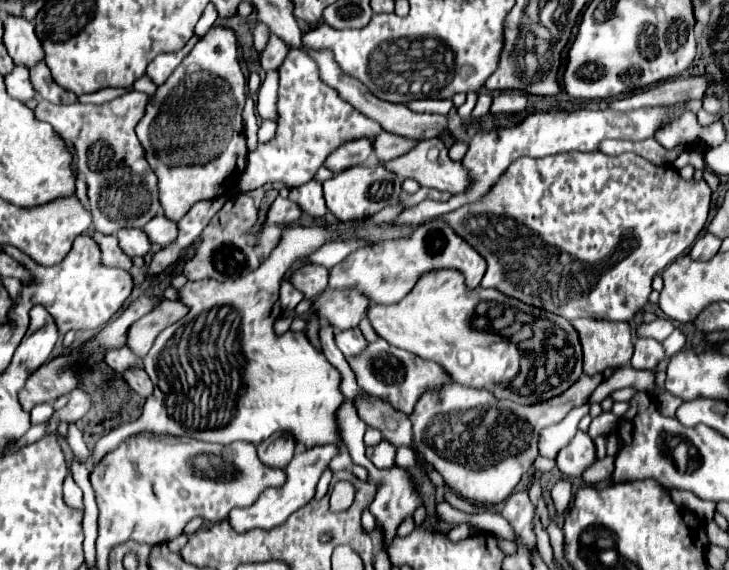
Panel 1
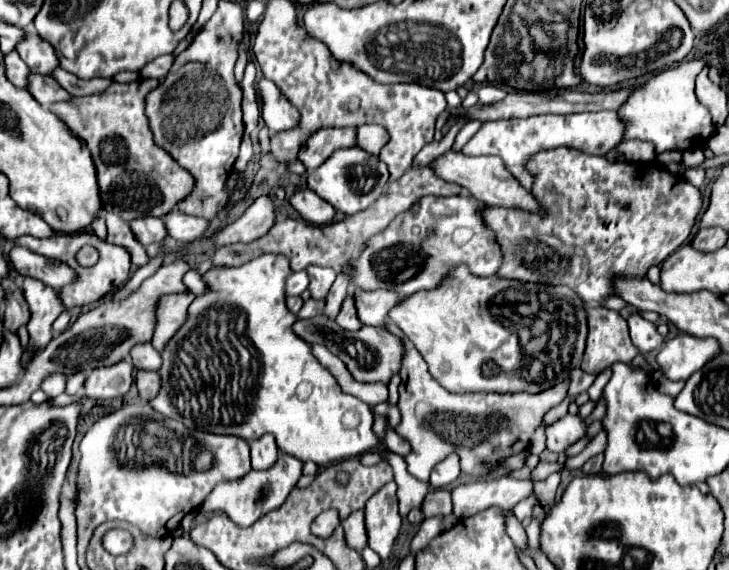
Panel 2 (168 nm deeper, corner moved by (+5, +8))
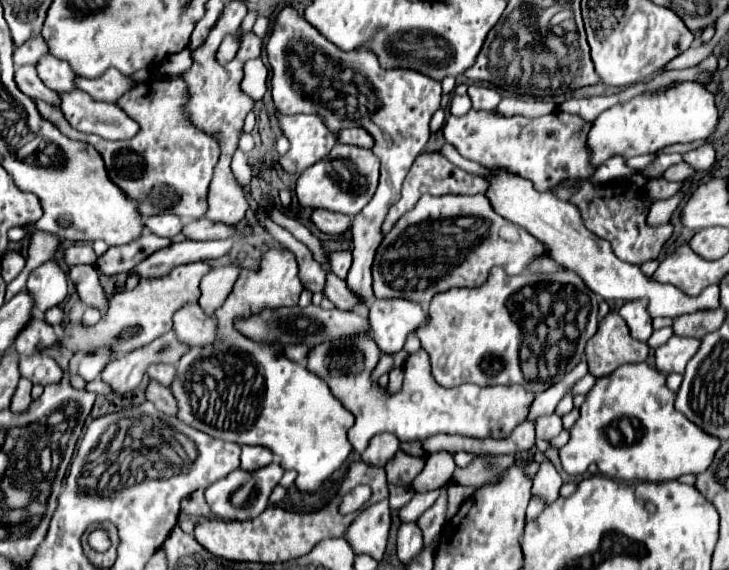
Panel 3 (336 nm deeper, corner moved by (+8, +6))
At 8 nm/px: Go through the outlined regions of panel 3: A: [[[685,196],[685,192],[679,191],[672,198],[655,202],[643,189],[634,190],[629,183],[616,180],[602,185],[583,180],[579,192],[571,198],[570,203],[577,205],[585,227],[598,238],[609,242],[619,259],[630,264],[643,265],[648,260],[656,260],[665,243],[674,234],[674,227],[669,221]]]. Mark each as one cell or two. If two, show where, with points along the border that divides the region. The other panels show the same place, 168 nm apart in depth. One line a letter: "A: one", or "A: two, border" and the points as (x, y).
A: two, border (654, 201), (648, 208), (645, 219), (646, 223), (651, 226), (669, 223)

